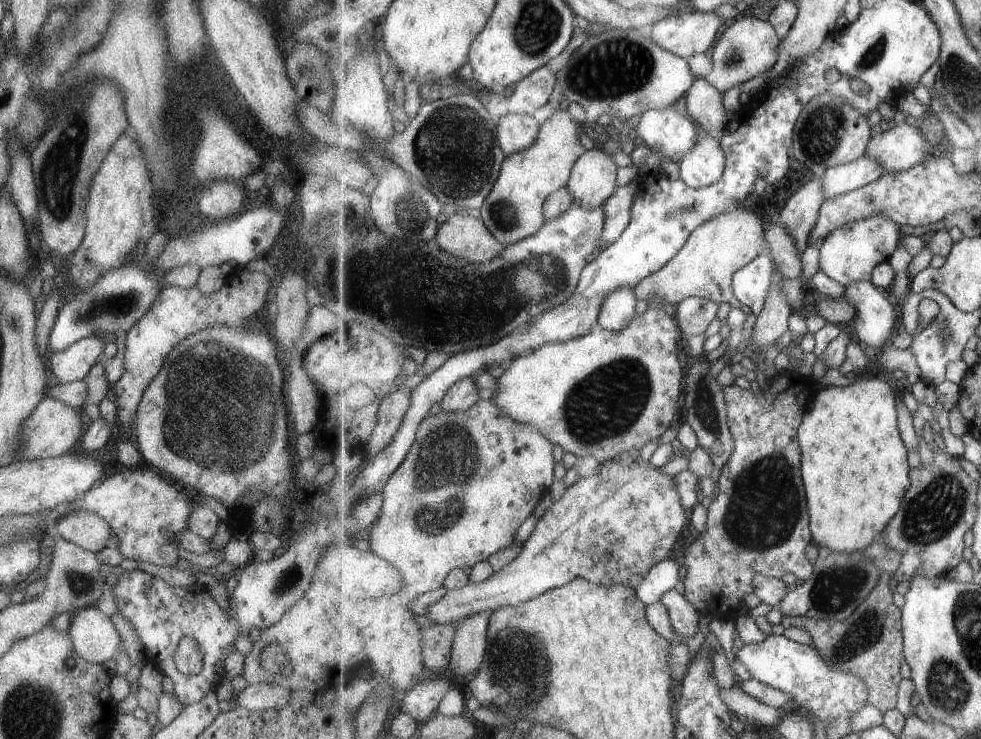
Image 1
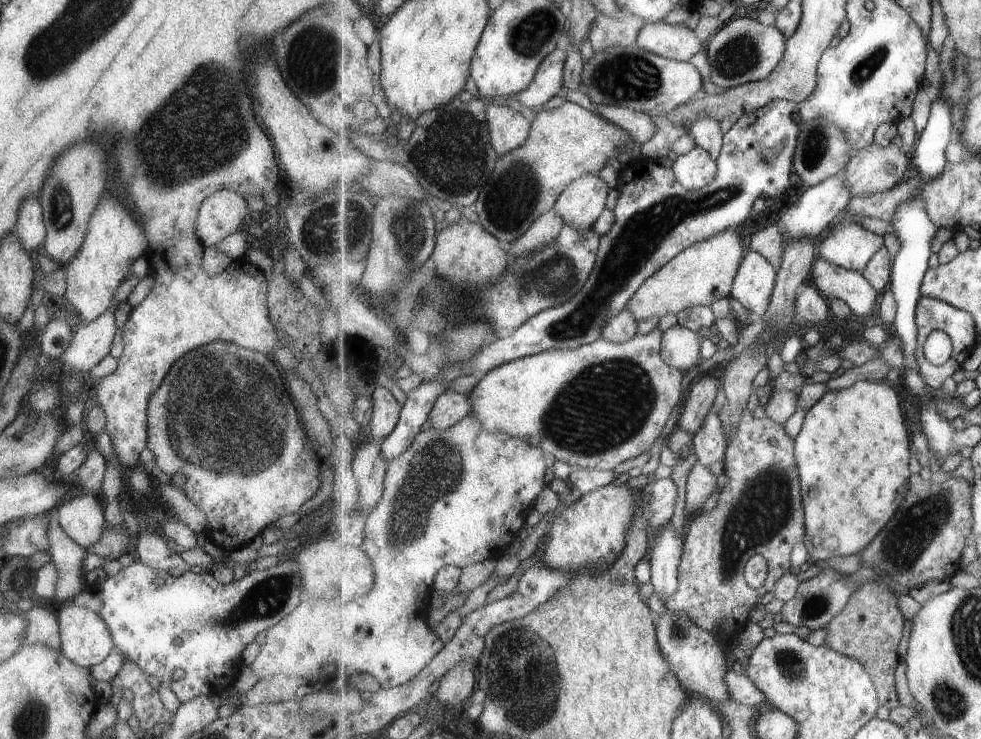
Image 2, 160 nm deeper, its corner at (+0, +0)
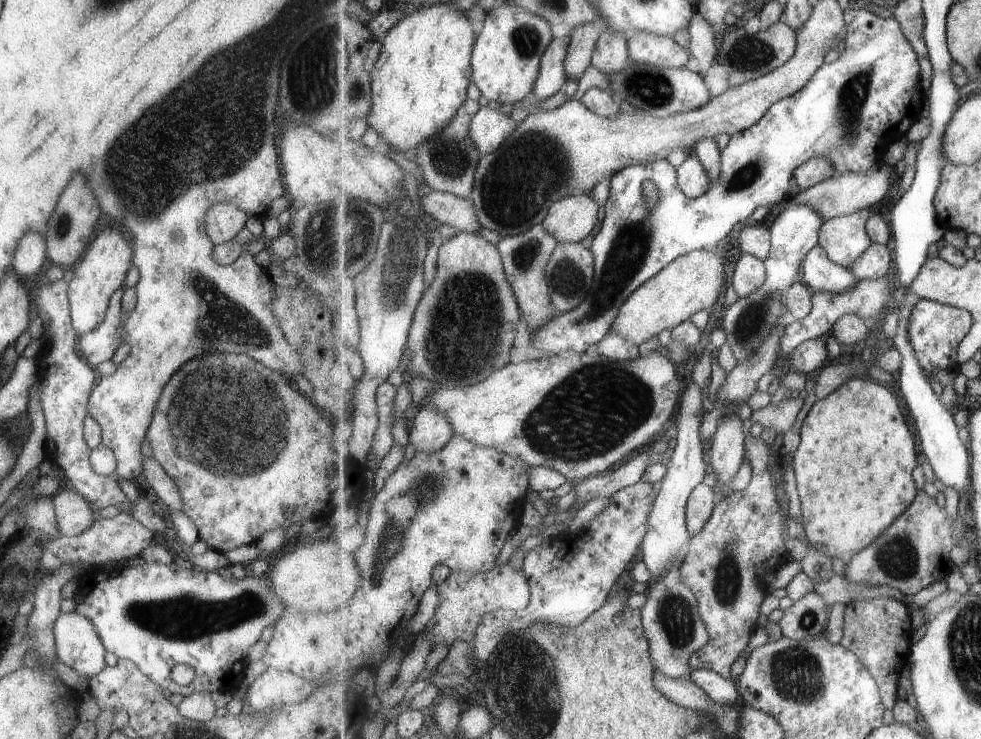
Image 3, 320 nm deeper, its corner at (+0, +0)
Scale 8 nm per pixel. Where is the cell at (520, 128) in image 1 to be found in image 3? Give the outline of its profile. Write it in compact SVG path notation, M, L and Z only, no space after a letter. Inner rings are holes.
M494 105L480 107L469 127L473 142L483 155L495 152L517 128L518 123L507 114L501 114Z

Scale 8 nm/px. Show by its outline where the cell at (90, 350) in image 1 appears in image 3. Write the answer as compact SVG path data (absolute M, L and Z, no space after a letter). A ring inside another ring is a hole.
M124 285L111 294L105 318L91 331L78 337L78 352L92 368L109 360L124 343L120 302Z

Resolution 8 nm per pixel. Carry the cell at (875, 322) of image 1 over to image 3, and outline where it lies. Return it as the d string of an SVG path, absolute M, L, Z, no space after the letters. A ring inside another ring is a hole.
M819 244L809 251L802 262L802 268L802 281L817 292L849 292L860 283L858 276L847 267L833 262L827 251Z

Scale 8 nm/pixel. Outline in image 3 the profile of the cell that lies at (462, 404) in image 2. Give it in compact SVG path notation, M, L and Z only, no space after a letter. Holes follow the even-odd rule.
M423 407L414 418L409 430L409 442L415 448L415 454L440 451L454 435L452 421L439 409Z

